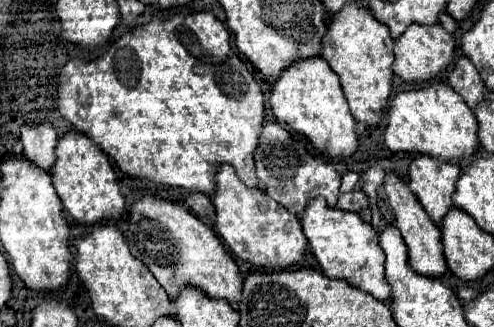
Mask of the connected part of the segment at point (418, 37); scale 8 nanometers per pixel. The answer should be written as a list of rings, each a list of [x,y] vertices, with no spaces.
[[[439,23],[437,25],[409,25],[401,37],[397,37],[393,53],[393,73],[405,83],[419,83],[437,77],[451,61],[455,51],[455,39]]]

